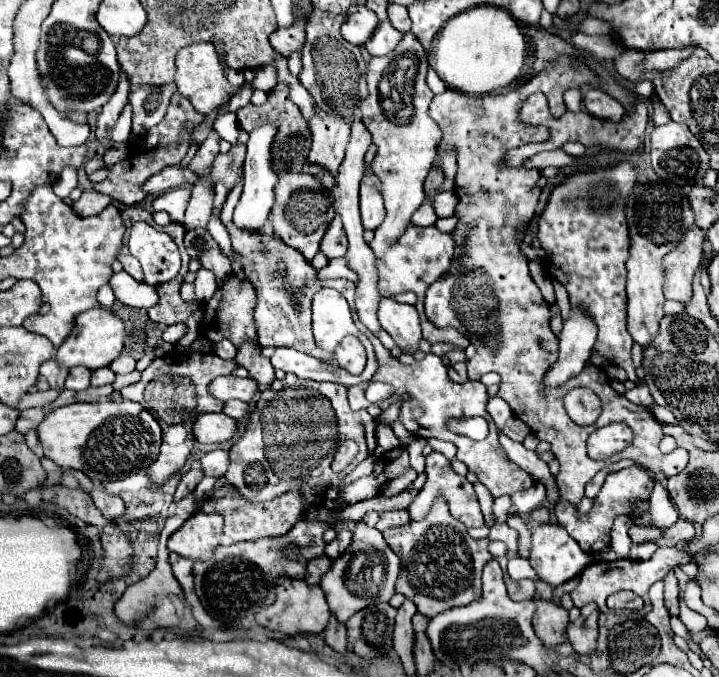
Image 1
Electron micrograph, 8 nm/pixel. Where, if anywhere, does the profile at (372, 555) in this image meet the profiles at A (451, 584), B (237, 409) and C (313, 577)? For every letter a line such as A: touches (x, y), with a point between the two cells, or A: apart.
A: touches (396, 554)
B: apart
C: touches (325, 573)

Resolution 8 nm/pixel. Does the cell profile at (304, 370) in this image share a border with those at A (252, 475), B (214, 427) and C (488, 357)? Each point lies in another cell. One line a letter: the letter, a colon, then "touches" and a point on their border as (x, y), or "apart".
A: touches (317, 380)
B: apart
C: apart

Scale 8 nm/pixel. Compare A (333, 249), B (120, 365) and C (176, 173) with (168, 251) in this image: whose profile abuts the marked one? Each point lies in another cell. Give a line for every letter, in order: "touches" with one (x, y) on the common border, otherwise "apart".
A: apart
B: apart
C: apart

